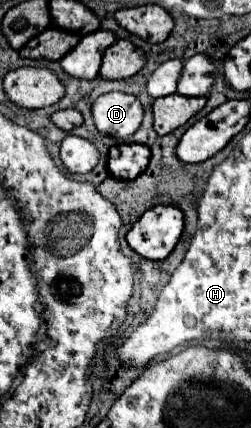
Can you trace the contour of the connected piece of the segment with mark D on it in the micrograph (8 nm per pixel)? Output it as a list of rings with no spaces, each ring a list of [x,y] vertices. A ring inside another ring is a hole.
[[[106,93],[100,95],[92,105],[92,119],[102,135],[126,139],[142,123],[142,105],[134,95],[128,93]]]

